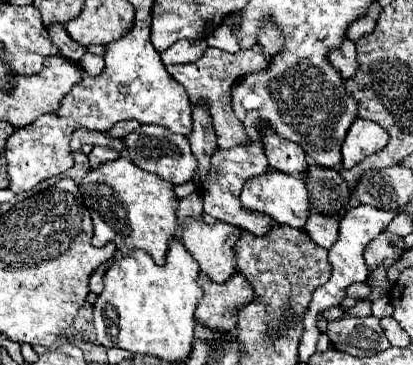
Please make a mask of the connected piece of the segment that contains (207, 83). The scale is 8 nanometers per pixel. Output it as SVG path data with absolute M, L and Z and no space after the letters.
M255 44L253 48L241 50L241 52L237 52L237 54L227 54L227 52L217 50L217 48L207 48L205 54L203 54L197 62L169 66L167 72L169 72L179 84L185 86L185 90L187 90L191 102L207 100L207 106L209 106L209 110L211 110L213 128L215 128L215 134L217 134L217 144L219 144L219 148L233 148L233 146L245 144L245 142L247 142L247 134L245 134L243 124L235 118L235 114L233 114L233 110L231 110L231 84L235 84L235 80L241 78L241 76L245 76L247 72L255 72L255 70L261 70L261 68L265 68L265 66L267 66L265 56L263 56L259 44Z

